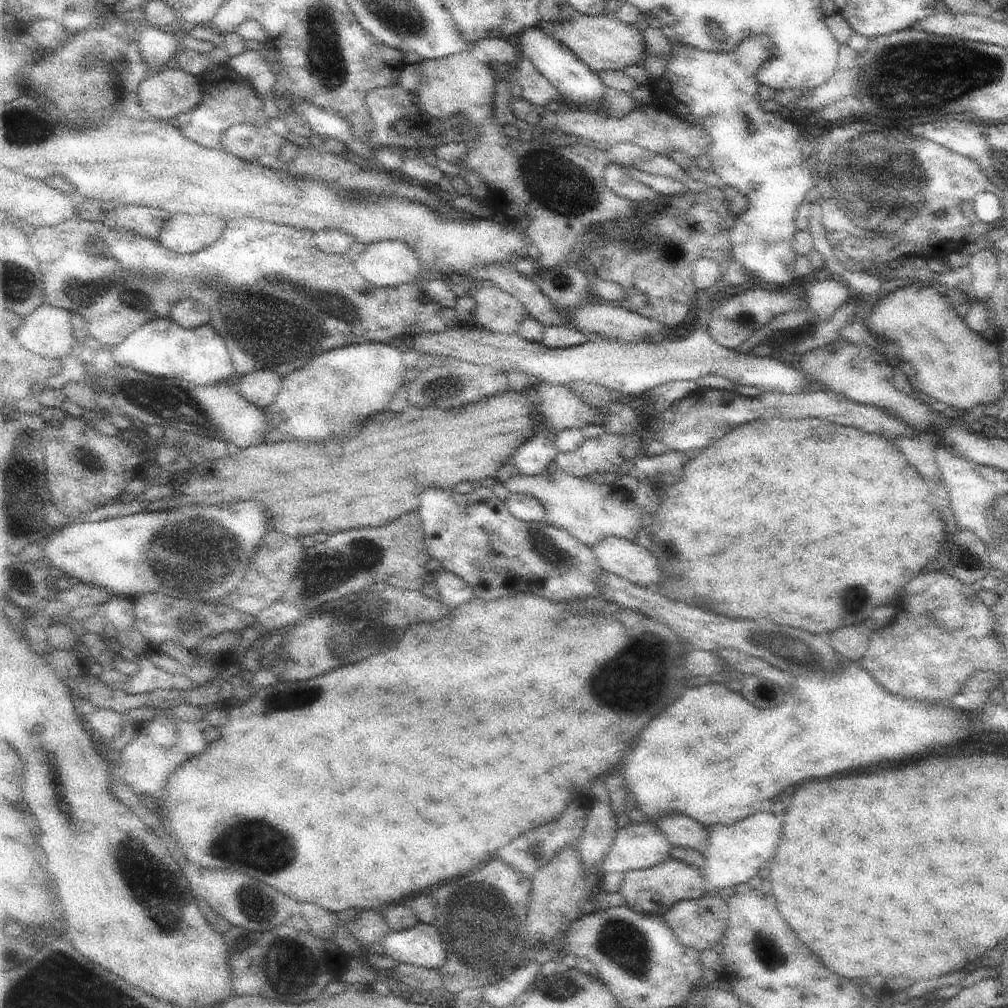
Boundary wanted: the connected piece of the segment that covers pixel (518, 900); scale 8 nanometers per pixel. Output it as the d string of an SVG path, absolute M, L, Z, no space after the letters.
M496 856L480 868L472 870L464 876L453 878L431 891L437 906L433 925L440 931L447 952L445 963L439 968L443 978L443 988L454 996L469 988L480 987L483 989L486 985L516 972L518 967L532 962L533 952L527 950L525 943L531 884L531 880Z

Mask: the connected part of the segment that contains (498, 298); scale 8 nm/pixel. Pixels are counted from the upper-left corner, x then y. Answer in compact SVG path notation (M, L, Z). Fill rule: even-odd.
M485 283L474 298L475 324L495 333L518 332L522 321L530 315L518 298L496 284Z

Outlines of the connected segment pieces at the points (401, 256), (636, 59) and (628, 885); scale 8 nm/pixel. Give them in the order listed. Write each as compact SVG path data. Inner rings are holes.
M378 241L368 244L354 262L355 269L379 287L414 283L423 269L417 254L402 241Z
M582 15L573 20L560 19L556 23L547 23L542 20L537 24L546 34L555 36L564 43L574 54L595 73L612 69L621 71L626 66L640 65L646 60L646 42L642 31L630 23L622 22L616 16L598 17Z
M674 858L650 868L627 872L622 875L622 881L619 892L626 904L636 912L651 915L664 916L677 902L698 900L704 897L705 892L704 881L698 869Z

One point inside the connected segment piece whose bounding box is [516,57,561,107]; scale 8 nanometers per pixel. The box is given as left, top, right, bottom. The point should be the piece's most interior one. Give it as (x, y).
(536, 88)

